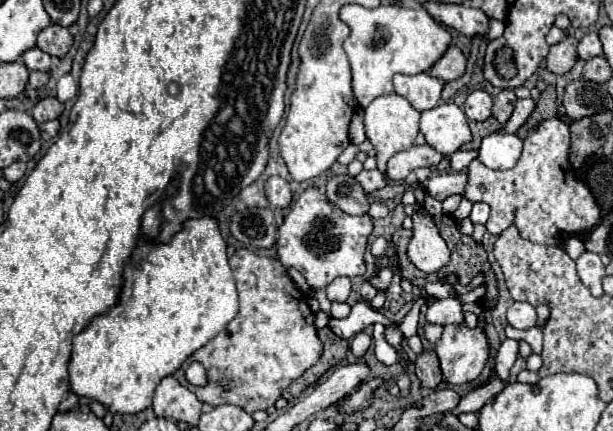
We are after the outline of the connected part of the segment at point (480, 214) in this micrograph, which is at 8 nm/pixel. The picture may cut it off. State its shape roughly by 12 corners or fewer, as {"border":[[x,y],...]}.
{"border":[[474,203],[470,221],[484,225],[490,217],[486,203]]}

